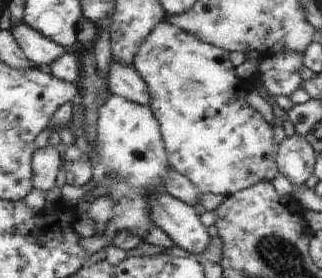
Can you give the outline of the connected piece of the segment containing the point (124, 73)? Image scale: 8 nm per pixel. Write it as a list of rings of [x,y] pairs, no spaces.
[[[113,58],[108,70],[108,87],[113,95],[117,94],[148,107],[151,104],[152,94],[135,65],[123,64]]]

